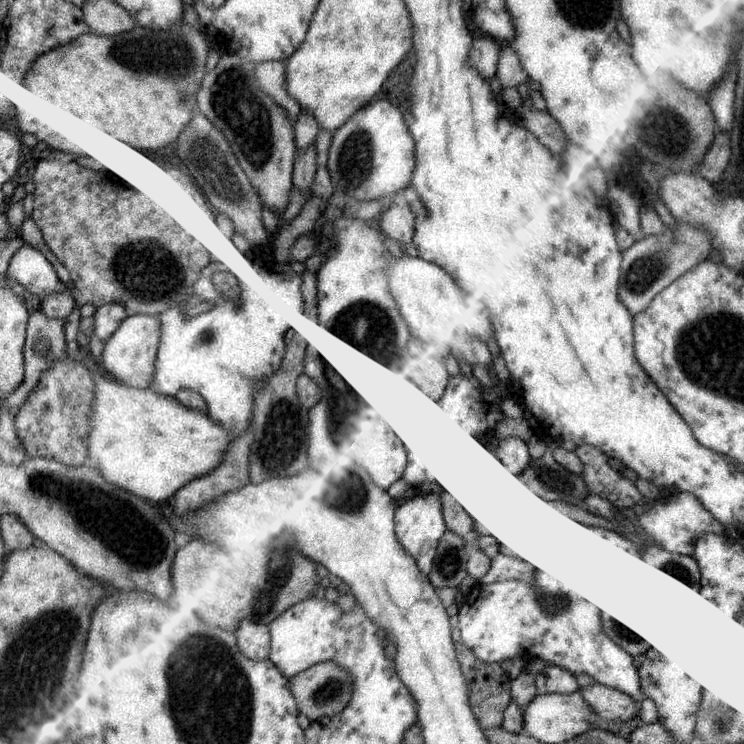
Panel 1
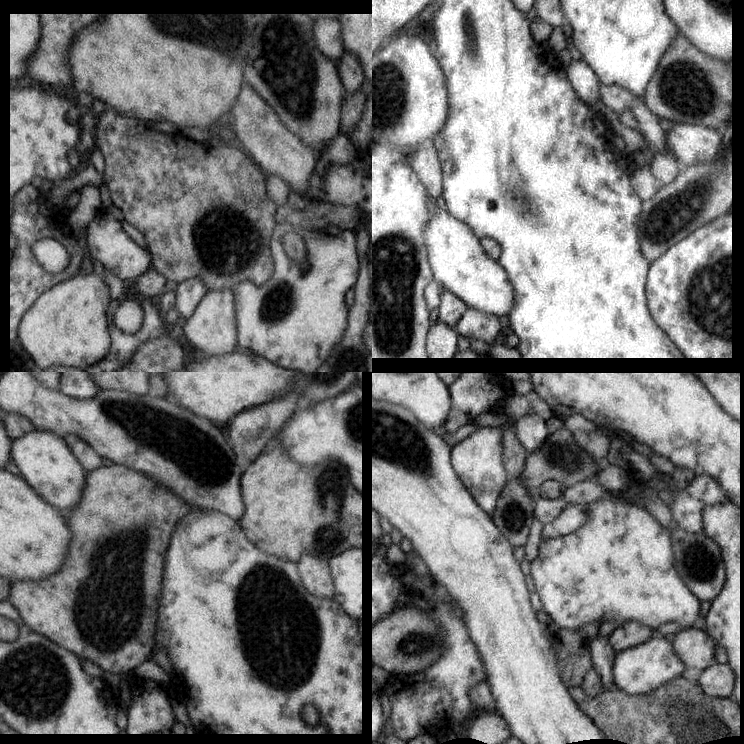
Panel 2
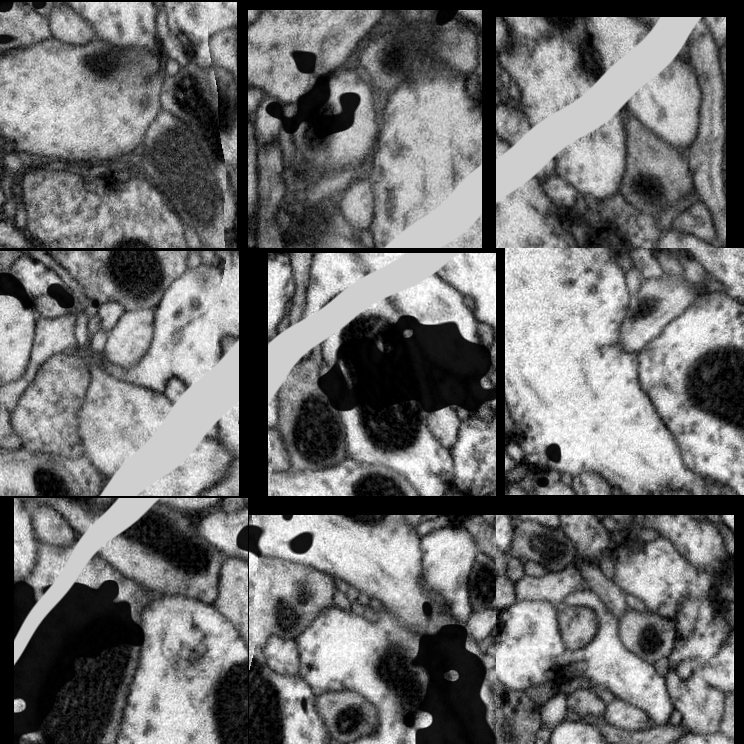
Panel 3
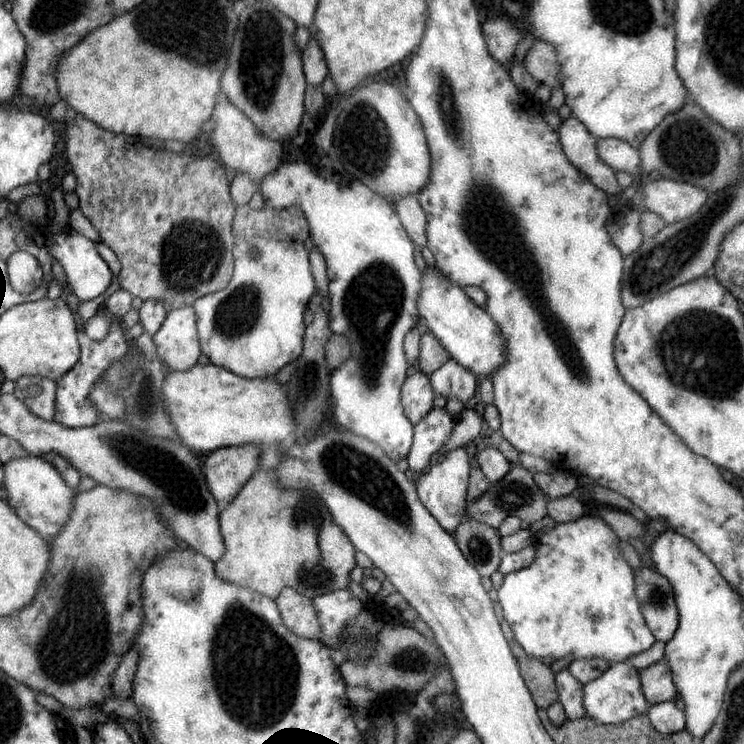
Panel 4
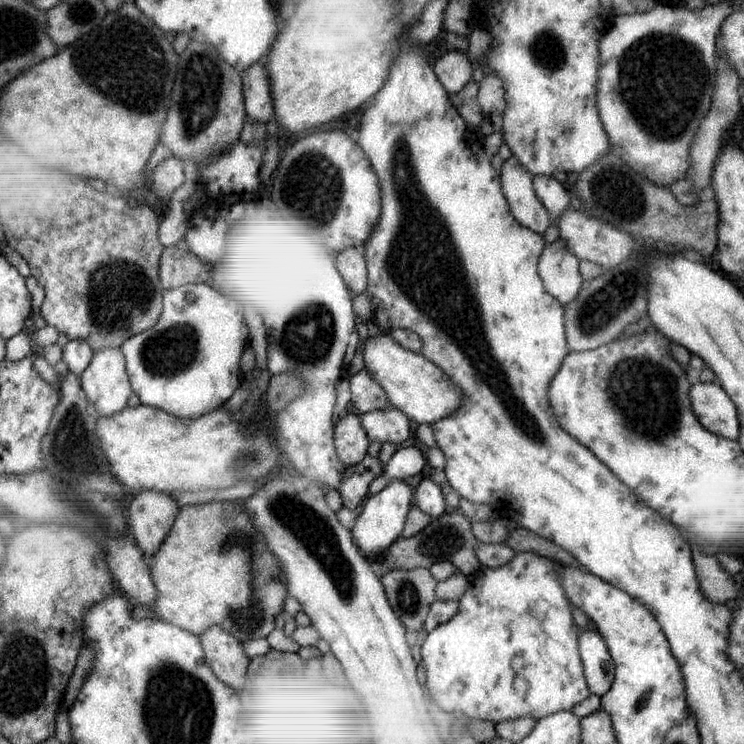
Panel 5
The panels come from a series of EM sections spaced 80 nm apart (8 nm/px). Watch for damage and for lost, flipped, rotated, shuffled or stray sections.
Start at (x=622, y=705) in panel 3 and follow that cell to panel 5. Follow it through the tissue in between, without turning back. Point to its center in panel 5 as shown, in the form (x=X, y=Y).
(x=598, y=736)

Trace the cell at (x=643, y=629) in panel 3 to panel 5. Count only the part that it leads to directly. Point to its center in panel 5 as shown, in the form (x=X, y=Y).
(x=598, y=666)

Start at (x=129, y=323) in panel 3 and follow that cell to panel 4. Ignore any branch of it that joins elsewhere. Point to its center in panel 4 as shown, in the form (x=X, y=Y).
(x=179, y=341)

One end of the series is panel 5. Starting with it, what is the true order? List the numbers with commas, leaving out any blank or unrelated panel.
5, 4, 2, 1, 3

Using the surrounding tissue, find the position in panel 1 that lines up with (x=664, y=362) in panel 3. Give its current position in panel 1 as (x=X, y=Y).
(x=661, y=336)

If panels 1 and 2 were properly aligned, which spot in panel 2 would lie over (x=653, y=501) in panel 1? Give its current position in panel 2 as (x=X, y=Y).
(x=672, y=478)

